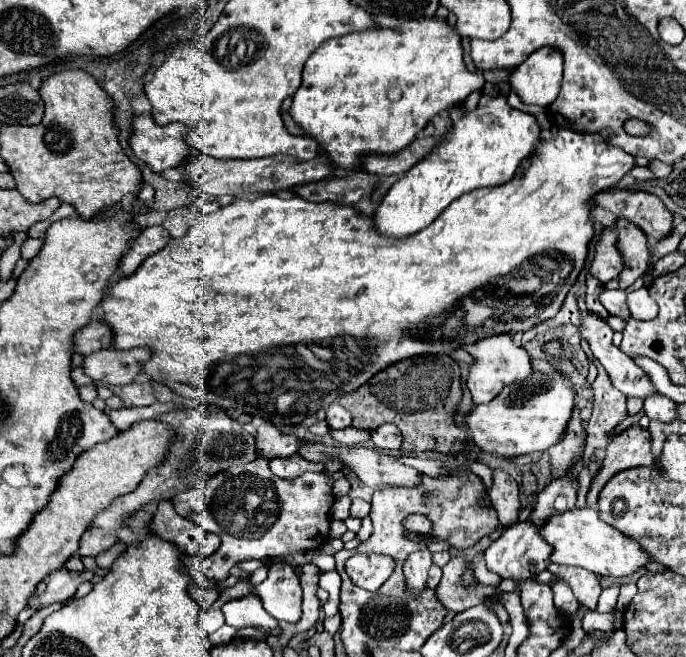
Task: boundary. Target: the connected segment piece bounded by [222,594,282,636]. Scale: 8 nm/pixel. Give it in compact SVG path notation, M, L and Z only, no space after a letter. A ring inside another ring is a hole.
M254 594L226 602L222 606L222 612L226 616L226 624L234 626L236 630L252 626L252 628L264 630L266 636L280 636L282 634L278 621L264 610L260 598Z

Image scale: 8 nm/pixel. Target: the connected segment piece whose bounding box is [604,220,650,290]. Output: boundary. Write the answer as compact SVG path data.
M618 220L618 250L624 256L624 270L618 278L606 282L604 288L626 290L648 266L650 250L646 234L634 222Z

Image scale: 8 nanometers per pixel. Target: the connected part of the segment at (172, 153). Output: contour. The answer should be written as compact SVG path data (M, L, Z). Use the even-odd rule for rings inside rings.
M150 114L134 118L134 134L130 146L134 154L146 162L154 172L162 174L168 168L176 168L190 156L190 146L186 144L188 128L180 122L158 126Z

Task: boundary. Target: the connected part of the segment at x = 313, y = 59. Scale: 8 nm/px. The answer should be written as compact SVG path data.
M414 18L396 28L370 28L330 38L320 44L304 64L302 86L292 98L292 118L314 138L336 168L358 168L362 154L394 154L406 148L410 140L428 124L428 120L456 104L472 92L482 90L486 80L480 72L470 72L462 58L462 38L446 18Z

